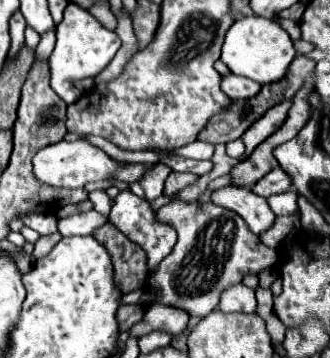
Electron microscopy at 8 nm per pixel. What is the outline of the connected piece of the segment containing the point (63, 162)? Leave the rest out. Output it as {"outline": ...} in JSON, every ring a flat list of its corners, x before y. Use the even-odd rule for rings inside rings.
{"outline":[[77,139,77,141,59,141,55,145,47,145,43,149,39,149,39,153,35,153,33,157,33,173,39,181,51,185,51,187,67,187,67,189,77,189,83,187,89,181,101,181,107,179,111,175,115,175,115,179,131,183,137,181,147,165,137,163,137,165,127,165,125,169,117,169,117,163,103,153,99,147]]}

